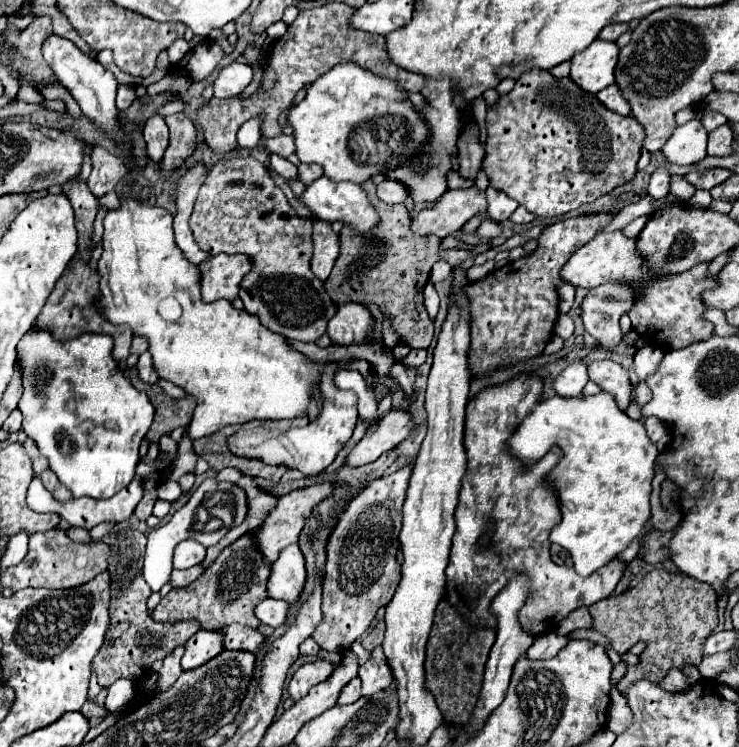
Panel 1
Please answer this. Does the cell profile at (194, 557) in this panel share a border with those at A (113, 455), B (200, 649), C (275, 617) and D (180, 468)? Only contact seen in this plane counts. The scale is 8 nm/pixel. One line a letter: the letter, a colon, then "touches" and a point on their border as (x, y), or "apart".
A: apart
B: apart
C: apart
D: apart

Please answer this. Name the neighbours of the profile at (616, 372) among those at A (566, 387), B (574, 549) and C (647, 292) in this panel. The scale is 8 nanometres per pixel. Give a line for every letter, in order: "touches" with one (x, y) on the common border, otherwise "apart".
A: touches (587, 373)
B: touches (614, 399)
C: apart

